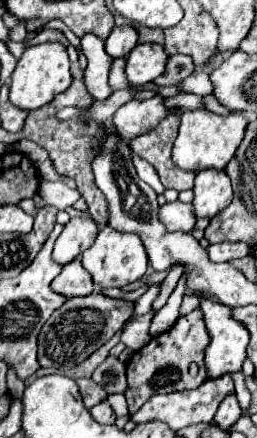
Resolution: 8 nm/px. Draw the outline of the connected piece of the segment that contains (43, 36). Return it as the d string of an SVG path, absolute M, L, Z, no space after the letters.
M48 29L42 30L37 34L37 37L34 37L33 40L29 40L25 46L30 47L34 45L38 45L45 42L55 41L59 43L63 43L65 47L69 45L69 41L67 41L67 37L61 33L61 31L57 31L57 29Z

